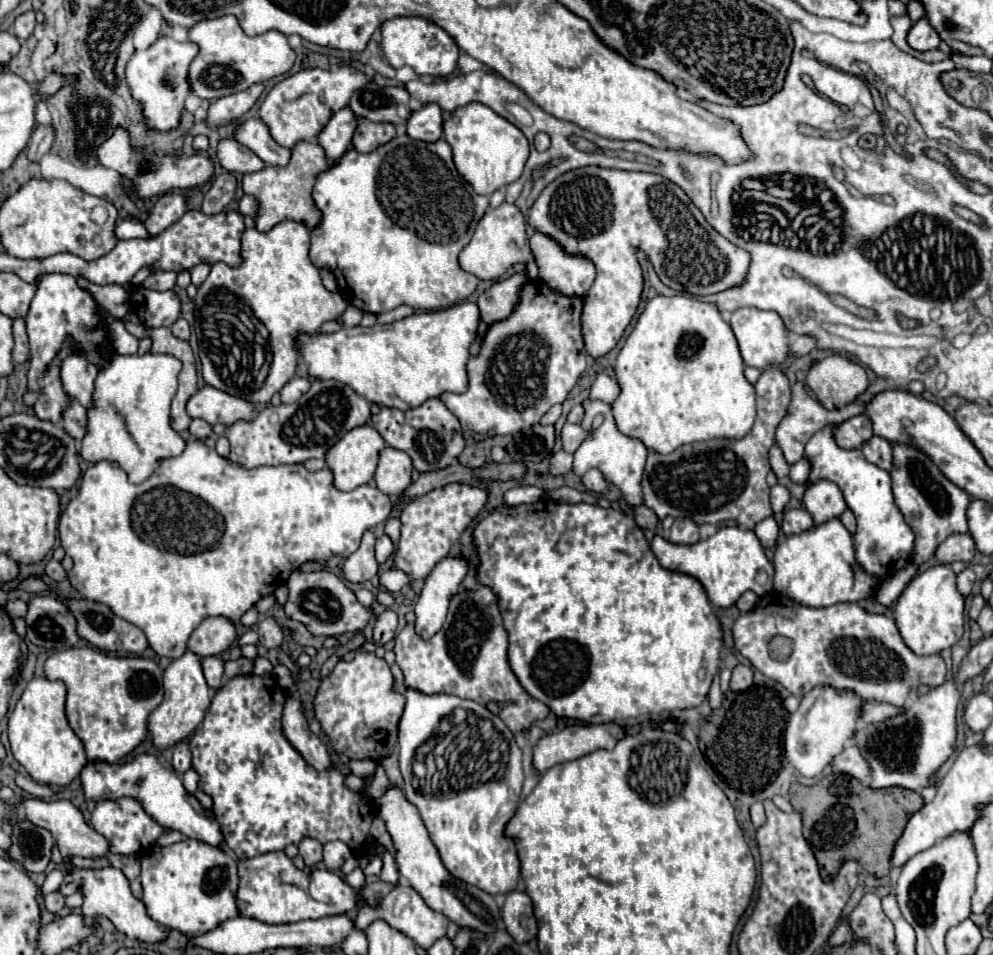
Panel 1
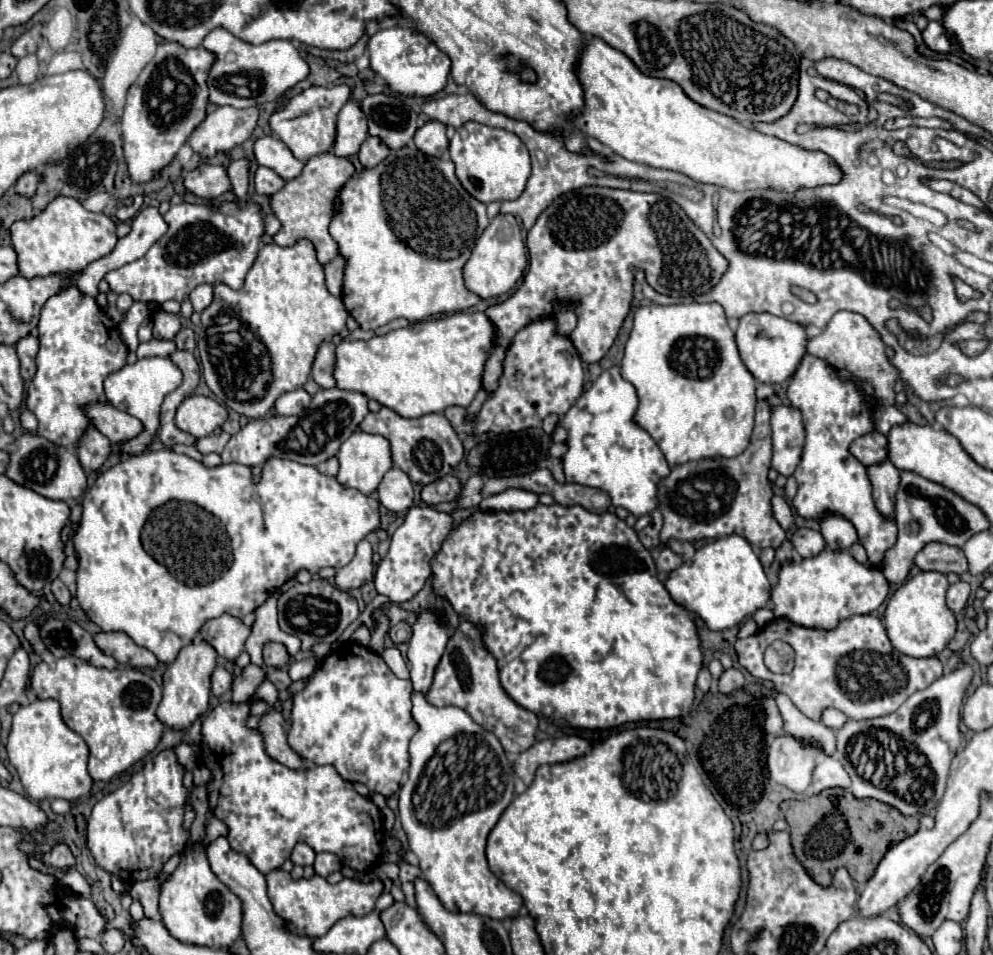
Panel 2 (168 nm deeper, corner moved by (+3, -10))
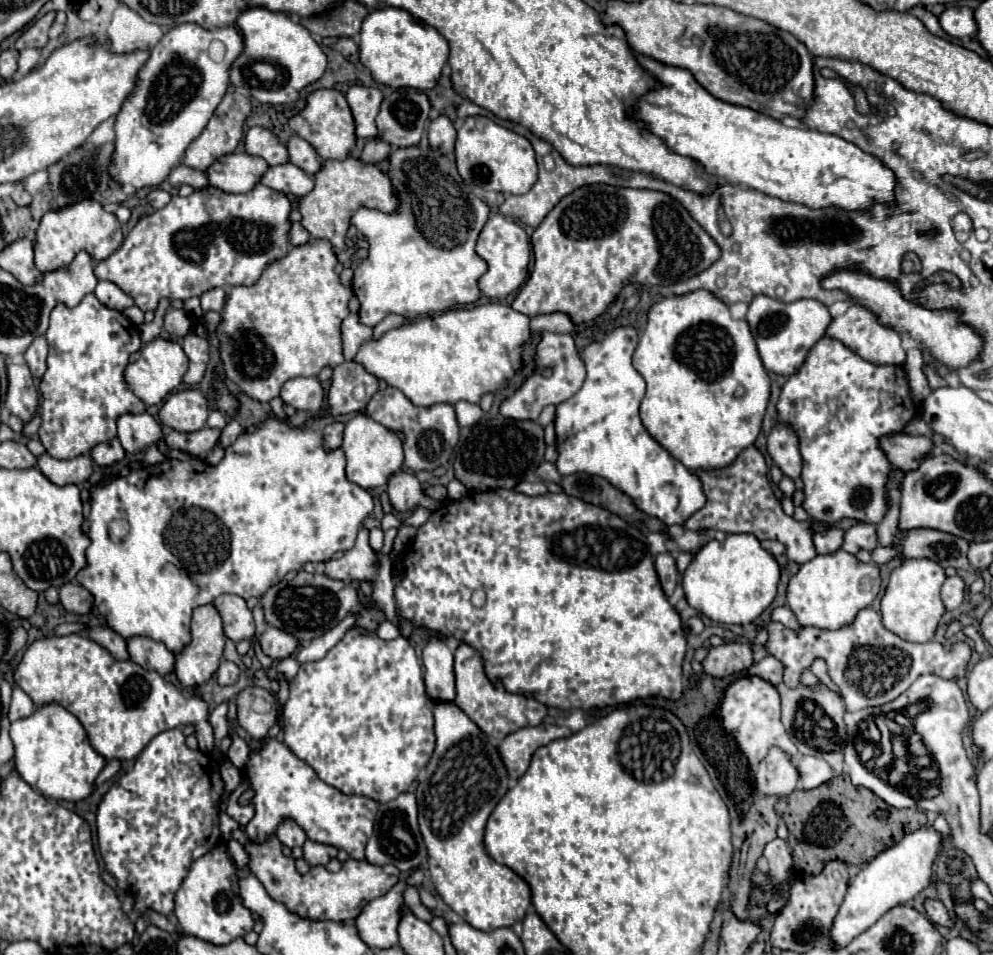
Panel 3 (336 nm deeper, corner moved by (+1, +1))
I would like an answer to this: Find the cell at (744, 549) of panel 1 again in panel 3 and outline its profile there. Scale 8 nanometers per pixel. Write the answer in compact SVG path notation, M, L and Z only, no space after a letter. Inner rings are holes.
M742 533L742 535L726 535L724 539L710 541L688 565L682 577L682 587L688 603L700 613L704 613L708 619L724 625L746 625L758 619L770 607L770 603L778 593L778 581L780 581L780 567L776 559L762 549L756 537Z

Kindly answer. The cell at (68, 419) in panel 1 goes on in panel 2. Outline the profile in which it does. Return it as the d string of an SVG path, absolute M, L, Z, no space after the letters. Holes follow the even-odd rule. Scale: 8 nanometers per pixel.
M88 426L84 430L82 438L78 440L78 448L76 448L78 460L84 470L98 470L110 452L112 452L110 440L102 436L94 426Z

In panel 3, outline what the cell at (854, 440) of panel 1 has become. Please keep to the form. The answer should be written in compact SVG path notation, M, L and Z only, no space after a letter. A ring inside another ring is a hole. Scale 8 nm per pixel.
M896 433L882 439L882 449L888 453L888 459L894 467L908 473L912 469L918 469L920 461L926 459L926 455L934 449L934 443L930 437L924 435L906 435Z

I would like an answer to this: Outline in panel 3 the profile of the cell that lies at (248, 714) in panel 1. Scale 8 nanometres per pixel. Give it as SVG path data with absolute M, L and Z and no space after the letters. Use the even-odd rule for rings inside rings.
M250 739L248 743L252 755L246 765L246 775L252 783L252 789L256 791L252 801L256 815L246 825L246 833L254 841L266 841L276 831L280 821L294 819L304 829L308 839L344 849L356 861L364 859L366 841L374 829L374 815L378 809L376 801L368 801L366 797L344 797L344 793L338 789L324 785L324 781L320 781L316 773L304 765L304 761L300 761L286 745L280 745L276 739L268 739L262 751L256 751L260 741Z

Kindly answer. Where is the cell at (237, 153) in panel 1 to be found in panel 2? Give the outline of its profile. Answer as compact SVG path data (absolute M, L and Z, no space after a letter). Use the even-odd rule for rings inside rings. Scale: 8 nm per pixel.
M258 166L256 174L254 174L254 184L256 184L256 192L264 194L264 196L272 196L274 192L278 192L284 184L284 180L270 168Z

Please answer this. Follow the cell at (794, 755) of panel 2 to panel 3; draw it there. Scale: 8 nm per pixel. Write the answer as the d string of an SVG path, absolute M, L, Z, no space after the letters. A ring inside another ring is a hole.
M770 749L768 757L758 765L758 771L754 775L756 793L760 795L776 795L786 797L794 789L798 789L798 773L794 761L788 761L780 749Z

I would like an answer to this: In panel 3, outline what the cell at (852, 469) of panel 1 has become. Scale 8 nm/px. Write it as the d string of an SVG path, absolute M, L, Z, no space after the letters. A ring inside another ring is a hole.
M822 337L808 353L804 365L800 367L798 373L794 373L782 387L782 393L780 393L780 399L778 399L778 405L776 405L776 411L778 411L778 423L782 425L788 425L794 429L794 433L798 435L798 441L800 441L800 453L802 453L802 459L804 459L804 467L802 467L802 481L804 481L804 495L806 495L806 501L802 503L804 511L816 519L816 521L822 521L822 523L832 523L832 521L840 521L840 519L854 519L854 521L860 521L860 523L874 523L878 525L882 521L882 517L886 515L888 511L888 503L886 503L886 485L890 481L890 473L892 473L892 463L888 461L886 453L880 449L880 439L882 435L894 435L894 433L902 433L902 429L914 419L914 417L920 417L922 413L922 403L916 401L910 393L910 385L908 385L908 379L906 379L906 371L902 365L874 365L862 357L858 357L854 351L850 351L842 341L838 339L832 339L832 337ZM830 399L850 399L850 407L848 411L844 409L838 409L834 417L830 417Z

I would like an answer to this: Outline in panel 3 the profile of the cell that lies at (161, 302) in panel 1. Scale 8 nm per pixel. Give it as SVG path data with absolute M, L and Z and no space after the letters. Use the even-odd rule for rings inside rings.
M170 309L164 317L164 329L170 333L172 339L180 341L192 331L192 319L186 315L184 309Z

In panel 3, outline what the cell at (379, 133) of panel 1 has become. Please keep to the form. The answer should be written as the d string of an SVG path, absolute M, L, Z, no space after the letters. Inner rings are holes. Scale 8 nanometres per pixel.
M370 139L364 145L362 153L360 153L360 161L368 163L368 165L376 165L376 163L384 161L390 155L390 151L392 151L392 147L386 141L382 141L382 139Z

